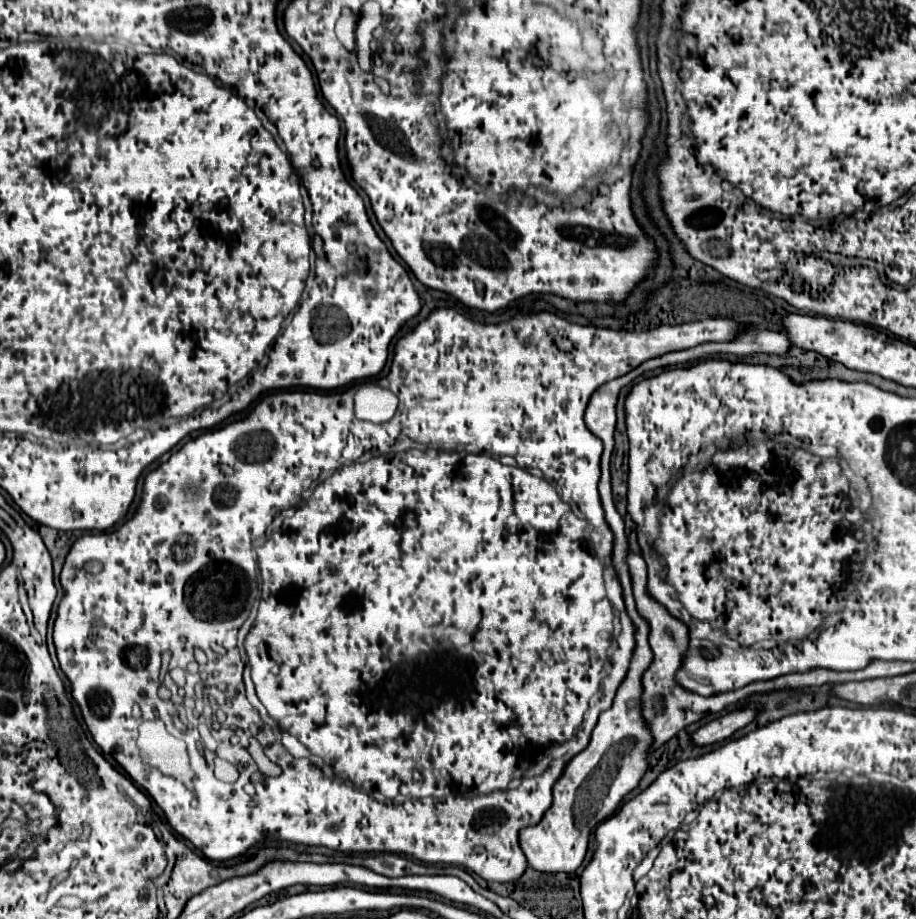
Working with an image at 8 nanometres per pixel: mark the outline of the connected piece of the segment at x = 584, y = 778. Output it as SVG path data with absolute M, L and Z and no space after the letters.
M754 330L754 334L748 334L742 338L732 338L730 342L704 342L702 346L694 346L688 350L678 350L678 352L670 352L670 354L662 354L656 358L650 358L646 362L642 362L638 368L630 370L628 374L610 380L606 384L602 384L594 396L588 402L586 414L584 414L584 422L588 426L588 430L598 436L604 444L604 452L600 458L600 466L602 466L602 476L598 482L598 492L600 492L600 502L604 508L604 518L608 528L614 534L614 548L612 548L612 568L620 580L622 586L622 596L624 596L624 604L626 604L626 612L630 616L630 620L634 622L634 638L636 638L636 648L630 660L630 668L626 672L626 678L622 680L622 686L618 686L616 698L610 706L610 710L606 710L604 714L600 714L598 724L592 730L590 736L590 744L586 750L582 750L580 754L576 754L568 764L566 770L562 772L562 778L558 778L558 782L554 784L554 802L550 806L550 810L542 816L542 820L534 826L522 828L518 834L520 840L520 848L528 860L528 866L532 866L534 870L540 872L566 872L572 874L578 870L578 866L584 862L586 850L588 850L588 838L592 828L596 828L606 816L610 816L616 806L620 804L622 796L626 796L628 792L632 792L640 778L644 776L646 768L648 768L648 748L652 744L652 736L648 732L646 722L640 716L640 696L642 696L642 674L646 672L646 668L652 662L652 650L648 646L648 622L644 618L640 618L640 614L636 612L634 606L634 598L632 598L632 584L630 584L630 574L628 574L628 566L626 566L626 554L628 554L628 542L624 536L624 520L620 518L620 514L616 512L616 506L612 502L612 488L610 488L610 454L614 448L614 426L616 426L616 400L618 400L618 392L628 386L632 380L636 380L642 372L648 370L658 370L658 368L670 368L670 366L680 366L686 362L694 362L706 356L714 356L714 354L736 354L736 356L750 356L750 354L786 354L790 348L790 340L782 334L782 332L772 332L772 330Z

